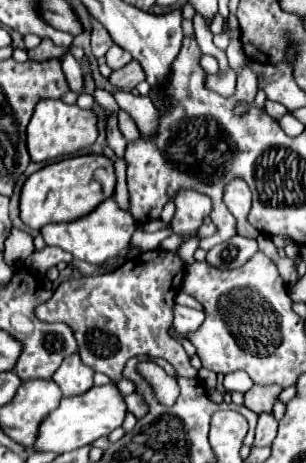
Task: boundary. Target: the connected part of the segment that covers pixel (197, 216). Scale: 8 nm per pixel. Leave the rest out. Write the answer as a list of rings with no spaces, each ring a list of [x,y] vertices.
[[[192,189],[180,191],[174,203],[176,203],[176,215],[172,219],[172,229],[174,233],[182,235],[190,235],[192,231],[196,231],[202,225],[204,217],[208,217],[212,211],[212,201],[208,199],[208,195]]]

